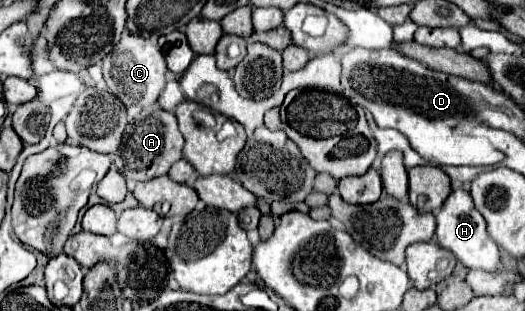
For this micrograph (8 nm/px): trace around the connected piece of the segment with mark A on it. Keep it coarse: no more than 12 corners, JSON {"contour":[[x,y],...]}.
{"contour":[[154,109],[126,127],[114,165],[128,179],[182,157],[176,115]]}

